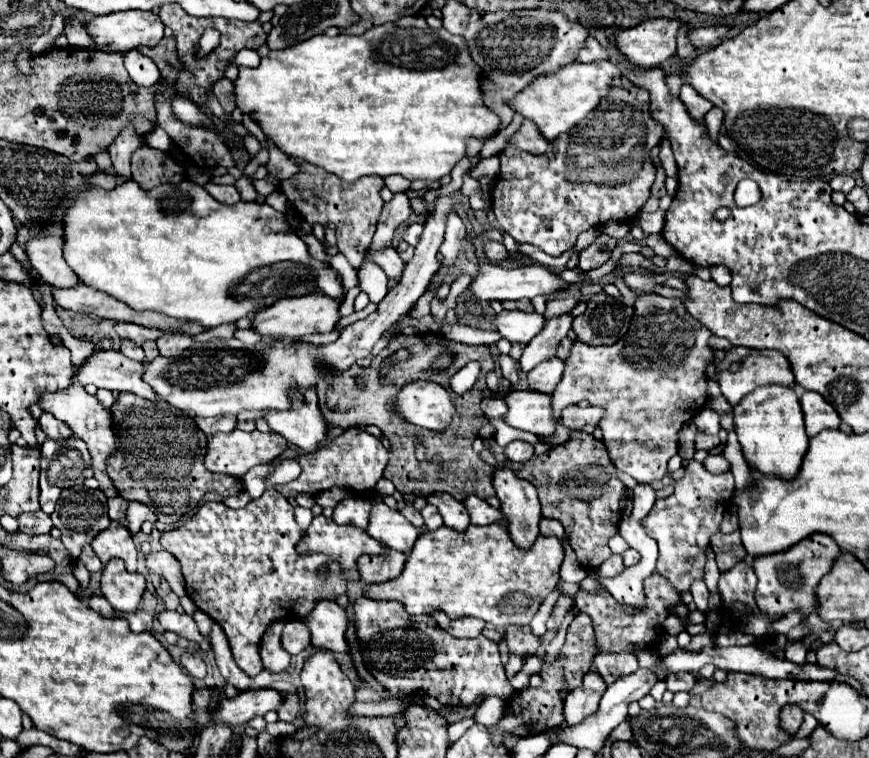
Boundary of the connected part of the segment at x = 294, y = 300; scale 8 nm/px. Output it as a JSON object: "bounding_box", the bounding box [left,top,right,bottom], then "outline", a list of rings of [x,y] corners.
{"bounding_box":[252,293,338,339],"outline":[[[320,293],[304,295],[304,297],[290,297],[280,299],[272,307],[266,307],[264,311],[256,313],[252,319],[252,329],[260,333],[262,337],[290,337],[300,339],[312,333],[330,333],[338,321],[338,305],[336,301],[328,301],[326,297],[320,297]]]}

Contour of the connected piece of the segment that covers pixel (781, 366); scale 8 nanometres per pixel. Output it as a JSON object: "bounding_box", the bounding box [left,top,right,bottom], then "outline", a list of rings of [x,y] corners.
{"bounding_box":[720,351,796,407],"outline":[[[750,351],[742,361],[740,371],[720,373],[720,391],[732,407],[736,407],[748,393],[764,385],[780,385],[796,389],[796,377],[790,363],[782,353],[776,351]]]}

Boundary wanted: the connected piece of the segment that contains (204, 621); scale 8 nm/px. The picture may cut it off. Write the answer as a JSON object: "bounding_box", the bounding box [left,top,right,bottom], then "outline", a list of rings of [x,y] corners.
{"bounding_box":[193,609,214,638],"outline":[[[199,609],[194,613],[193,618],[196,621],[196,624],[201,635],[205,638],[208,638],[211,627],[214,624],[214,621]]]}

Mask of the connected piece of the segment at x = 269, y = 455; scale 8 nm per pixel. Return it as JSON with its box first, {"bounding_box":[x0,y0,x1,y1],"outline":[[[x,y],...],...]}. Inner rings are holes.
{"bounding_box":[206,429,288,477],"outline":[[[234,429],[230,433],[216,433],[208,437],[208,453],[206,453],[206,469],[214,473],[226,473],[232,477],[244,477],[252,467],[272,463],[276,457],[280,457],[288,449],[288,441],[278,433],[262,433],[258,429],[246,433],[240,429]]]}

